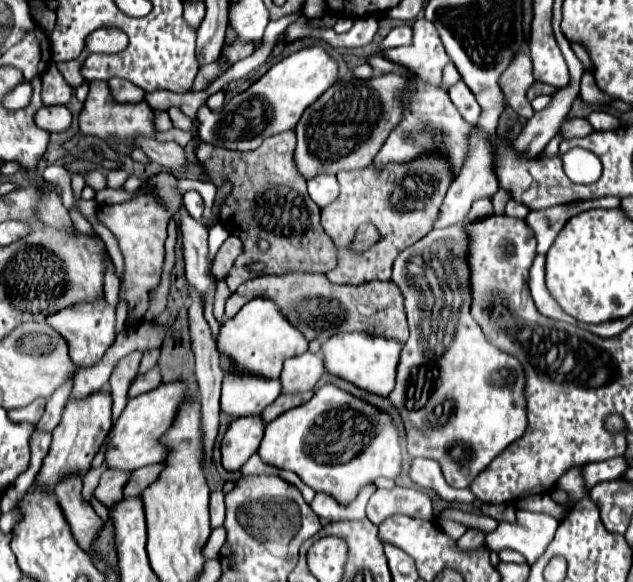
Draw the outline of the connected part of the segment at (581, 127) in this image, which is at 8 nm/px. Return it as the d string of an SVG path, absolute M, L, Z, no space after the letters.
M567 118L561 128L559 134L563 136L563 140L571 140L571 138L583 138L587 134L591 134L591 124L585 118Z

